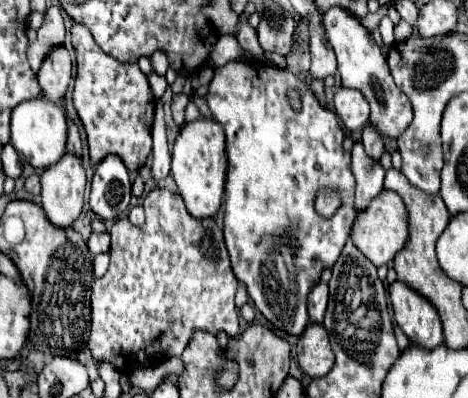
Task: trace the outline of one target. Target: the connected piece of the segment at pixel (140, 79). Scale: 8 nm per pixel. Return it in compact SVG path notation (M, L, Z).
M75 23L71 27L71 37L77 53L73 105L87 133L91 165L97 167L107 155L117 155L129 173L139 171L151 153L151 129L155 115L155 97L147 75L139 69L139 65L123 65L103 53L87 27Z

